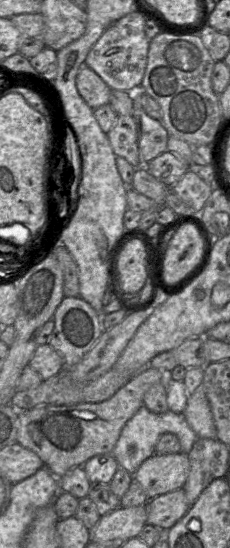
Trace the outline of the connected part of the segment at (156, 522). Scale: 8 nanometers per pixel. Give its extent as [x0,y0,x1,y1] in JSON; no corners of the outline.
[147,488,190,531]

